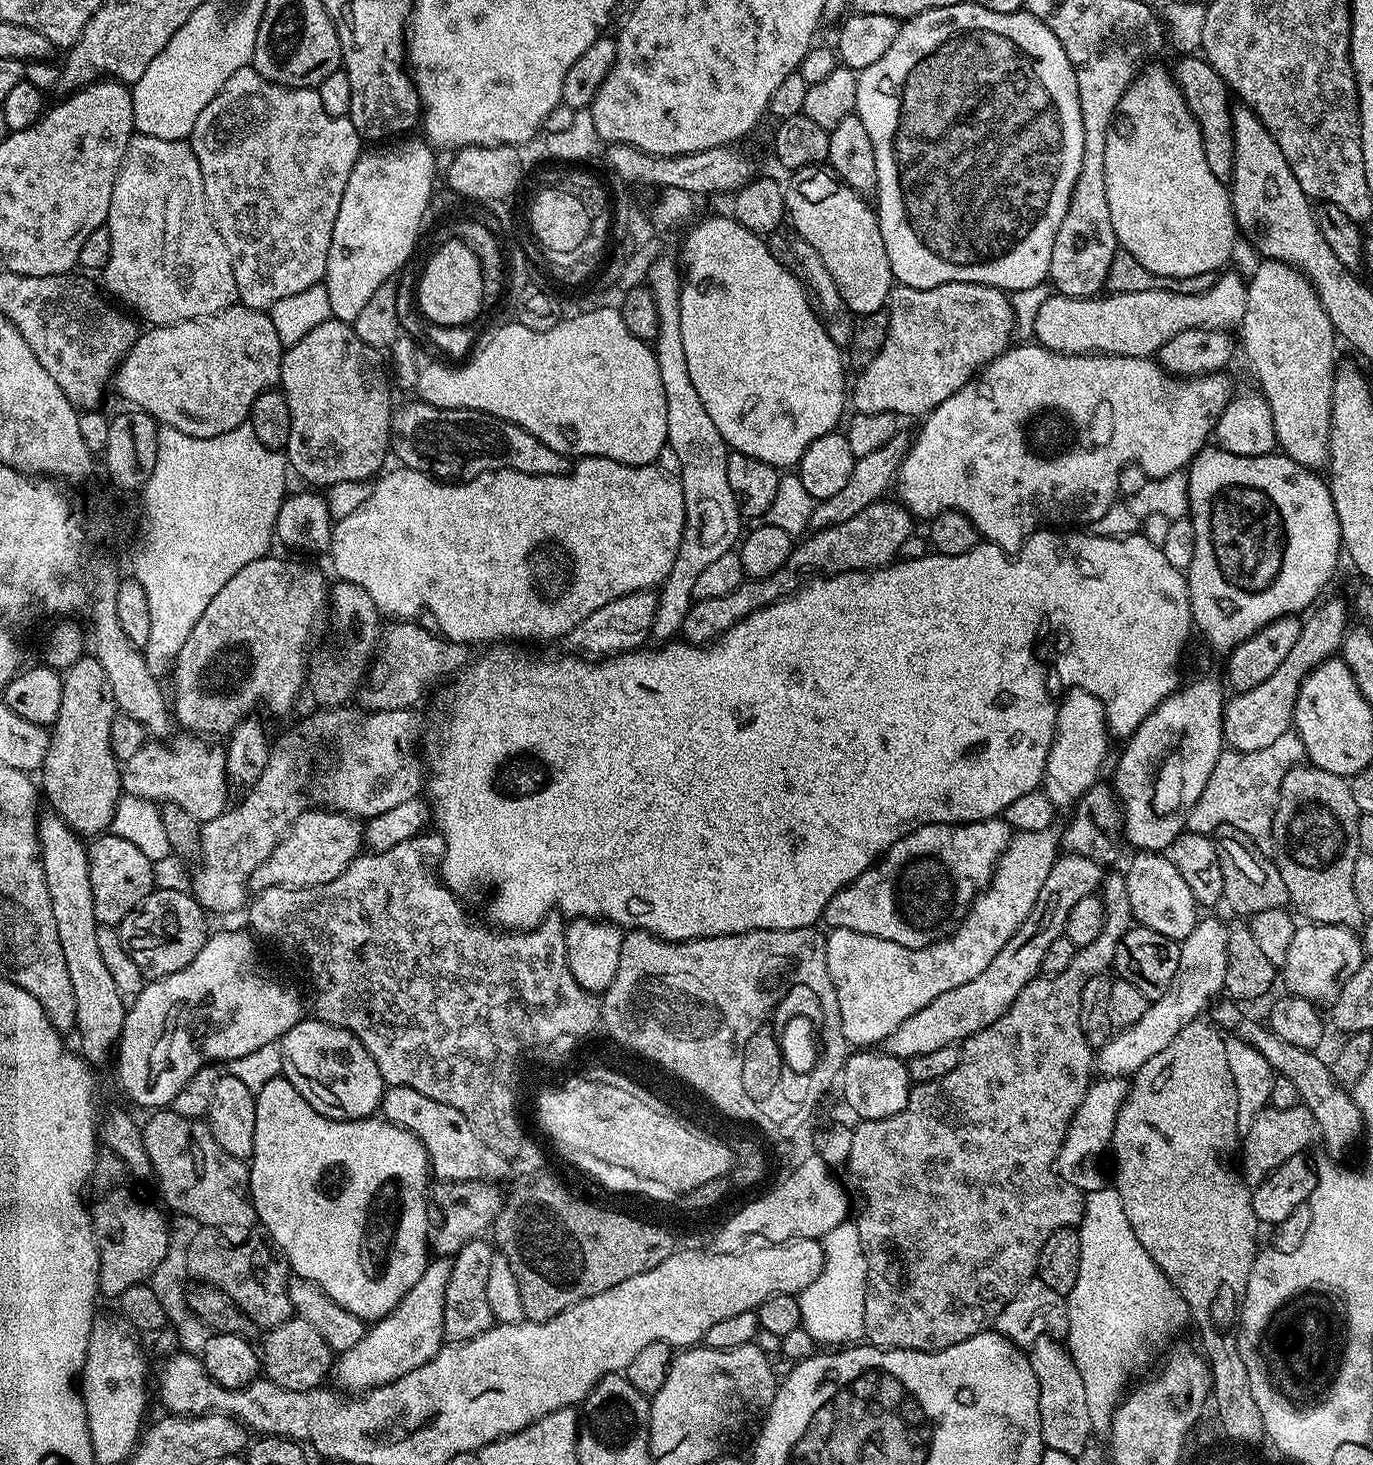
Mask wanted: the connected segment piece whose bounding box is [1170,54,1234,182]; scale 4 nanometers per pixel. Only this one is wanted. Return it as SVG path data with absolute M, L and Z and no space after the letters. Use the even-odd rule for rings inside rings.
M1184 54L1176 65L1171 65L1172 79L1186 98L1186 106L1194 114L1202 130L1202 150L1206 150L1206 162L1214 178L1231 181L1234 170L1234 130L1232 129L1233 97L1224 79L1213 70L1200 54ZM1229 96L1229 97L1228 97ZM1232 100L1233 101L1232 101Z

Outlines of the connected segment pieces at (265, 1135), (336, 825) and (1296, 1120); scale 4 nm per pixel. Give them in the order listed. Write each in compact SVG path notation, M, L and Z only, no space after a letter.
M282 1074L267 1082L266 1086L262 1086L256 1093L256 1113L254 1114L254 1150L250 1157L250 1167L248 1170L248 1190L252 1198L252 1205L256 1211L256 1219L259 1227L265 1228L267 1235L273 1244L276 1245L281 1256L288 1262L289 1269L297 1277L309 1280L320 1287L326 1294L330 1294L330 1298L334 1298L334 1302L338 1302L338 1306L342 1306L350 1314L354 1314L359 1320L365 1322L375 1322L382 1319L383 1316L389 1316L400 1302L405 1294L410 1290L410 1286L414 1286L414 1282L418 1282L418 1278L422 1278L422 1274L426 1270L426 1266L430 1263L430 1200L426 1195L426 1189L430 1184L430 1157L427 1150L424 1149L423 1142L416 1137L413 1132L405 1128L399 1128L397 1124L391 1124L389 1120L383 1118L369 1118L367 1120L331 1120L322 1114L318 1114L318 1110L314 1110L314 1106L310 1106L310 1102L306 1102L306 1098L302 1094L298 1094L298 1090L294 1090L294 1086Z
M305 810L301 812L300 817L288 829L288 833L280 839L280 844L274 846L270 858L266 858L266 862L262 862L262 866L258 866L258 870L254 870L254 874L248 879L248 887L253 893L274 886L309 888L315 884L334 882L334 878L338 878L338 874L345 872L352 865L353 860L361 855L362 845L364 844L364 828L361 821L357 817L348 816L345 812L323 811Z
M1303 1104L1290 1106L1290 1110L1278 1110L1271 1106L1262 1109L1258 1118L1254 1118L1250 1130L1243 1133L1242 1147L1238 1152L1238 1168L1244 1177L1244 1183L1251 1189L1257 1188L1270 1173L1282 1166L1282 1162L1286 1162L1286 1158L1307 1153L1307 1148L1312 1143L1317 1143L1317 1140L1314 1114L1310 1114L1310 1110Z

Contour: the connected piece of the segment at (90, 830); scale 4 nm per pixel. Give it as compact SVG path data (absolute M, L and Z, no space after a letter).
M92 654L81 656L78 662L74 662L63 673L62 706L58 710L55 724L51 725L44 766L38 772L38 784L42 789L43 799L45 796L52 807L49 809L60 816L62 822L66 822L66 826L70 826L70 830L74 830L81 838L95 838L109 831L116 803L122 795L121 765L110 750L110 726L117 715L116 699L110 690L110 682L106 679L106 670L102 670L102 662L98 662Z

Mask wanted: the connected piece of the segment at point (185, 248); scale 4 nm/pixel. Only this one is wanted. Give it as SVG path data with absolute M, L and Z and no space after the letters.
M139 134L131 136L114 178L106 226L110 230L110 258L102 270L103 287L109 293L112 291L121 305L129 304L124 306L141 321L149 320L147 323L152 326L181 324L183 320L214 316L237 303L230 250L226 250L226 242L222 242L222 234L218 234L208 214L202 170L198 170L198 158L194 158L191 143Z

